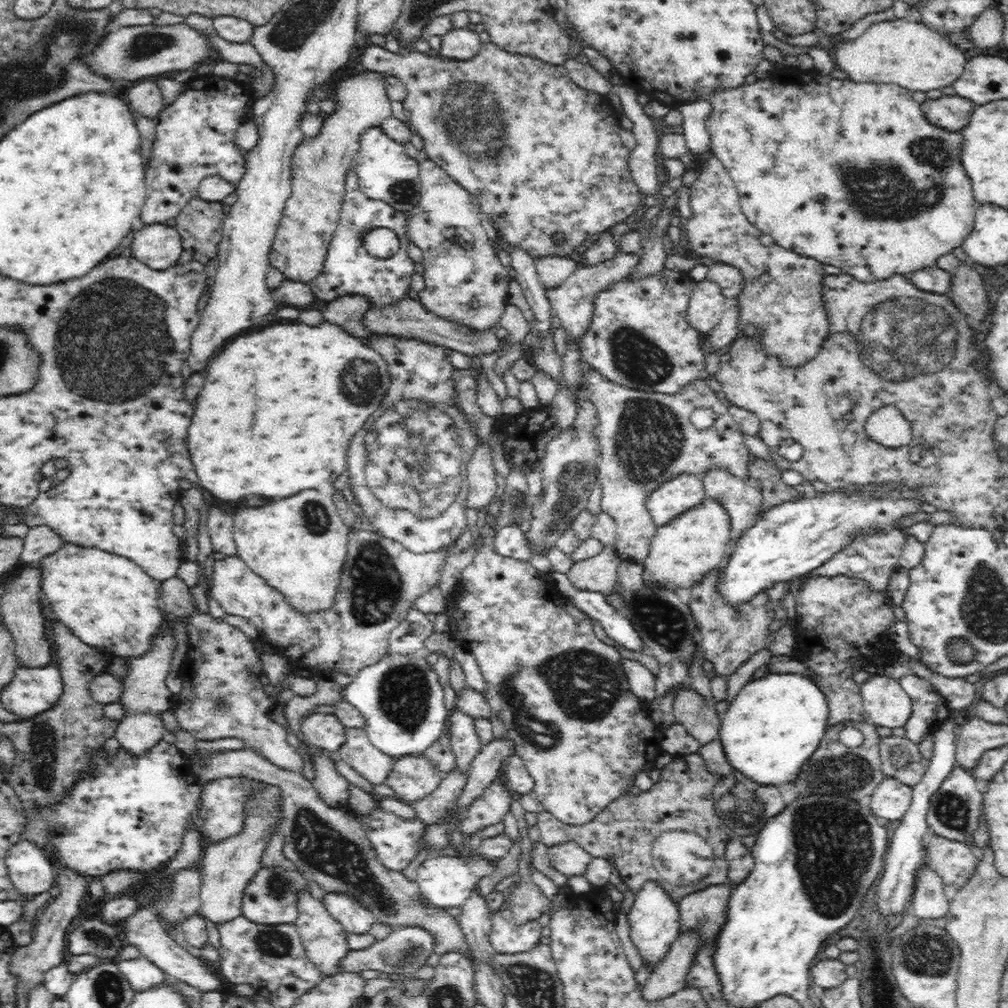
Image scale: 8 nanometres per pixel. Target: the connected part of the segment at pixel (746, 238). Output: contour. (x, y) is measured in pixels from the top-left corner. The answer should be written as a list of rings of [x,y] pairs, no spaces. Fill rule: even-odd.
[[[710,152],[707,159],[698,159],[696,181],[690,186],[691,215],[682,220],[682,234],[685,236],[686,247],[698,256],[712,258],[737,268],[744,282],[742,293],[736,296],[738,306],[738,338],[747,338],[756,349],[770,357],[778,358],[780,367],[799,368],[815,360],[823,350],[824,340],[831,334],[831,318],[825,306],[824,262],[794,251],[788,251],[776,243],[764,246],[760,242],[762,232],[752,224],[739,202],[739,193],[735,184],[724,167],[722,161]]]

